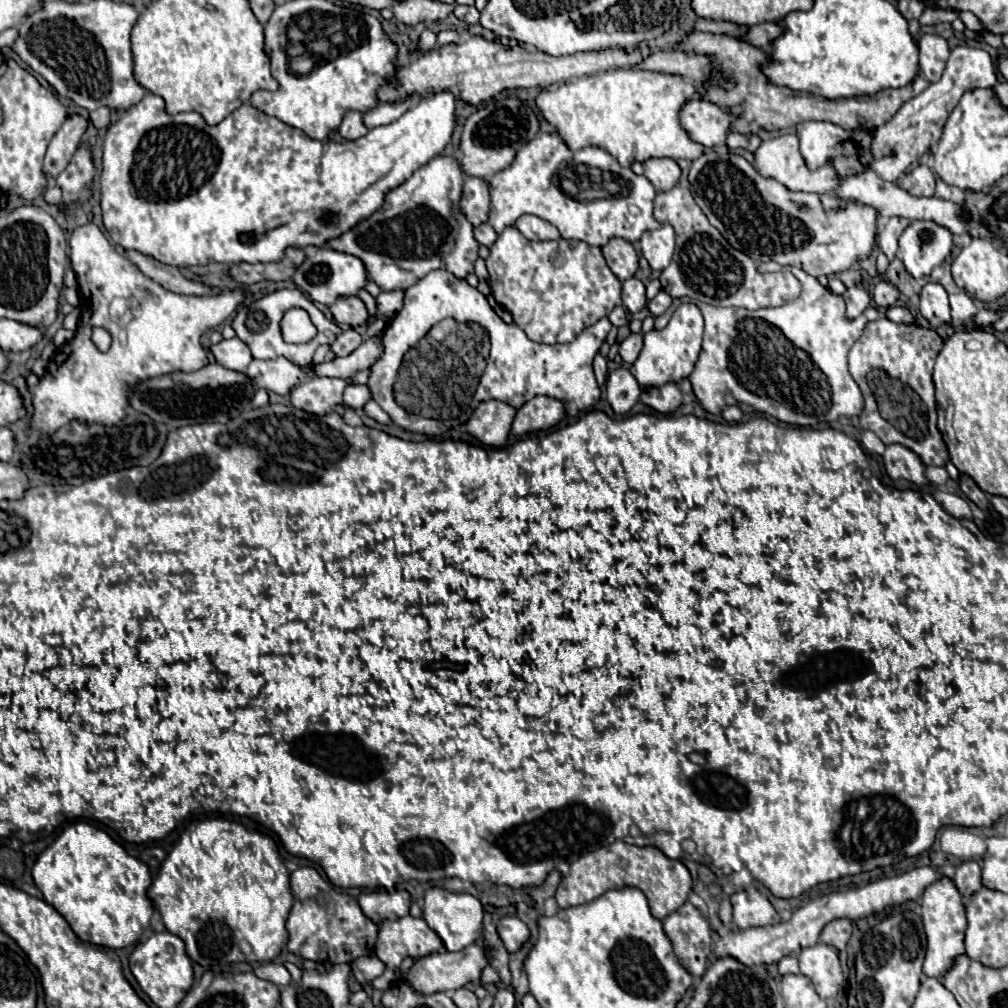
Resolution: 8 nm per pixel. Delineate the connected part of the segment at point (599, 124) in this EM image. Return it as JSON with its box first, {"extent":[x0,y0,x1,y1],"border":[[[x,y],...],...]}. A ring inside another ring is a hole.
{"extent":[536,68,704,168],"border":[[[616,68],[564,82],[556,90],[542,90],[536,96],[536,106],[570,150],[598,146],[608,150],[624,168],[630,168],[634,162],[650,158],[684,158],[692,162],[702,156],[704,146],[688,140],[678,124],[680,106],[694,94],[696,88],[680,76]]]}

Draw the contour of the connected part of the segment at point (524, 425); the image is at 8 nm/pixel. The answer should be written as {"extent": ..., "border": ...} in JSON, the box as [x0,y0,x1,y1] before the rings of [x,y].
{"extent":[512,396,564,436],"border":[[[534,396],[522,408],[518,408],[516,418],[512,422],[512,434],[522,436],[528,432],[548,430],[564,418],[564,404],[548,398],[548,396]]]}

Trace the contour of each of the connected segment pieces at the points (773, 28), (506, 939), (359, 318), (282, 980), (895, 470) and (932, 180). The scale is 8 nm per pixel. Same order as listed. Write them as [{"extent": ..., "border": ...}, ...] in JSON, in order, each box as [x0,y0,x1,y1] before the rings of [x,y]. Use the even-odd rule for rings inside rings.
[{"extent":[742,22,778,50],"border":[[[764,22],[750,26],[742,40],[764,50],[770,48],[770,40],[774,40],[774,36],[778,36],[778,22]]]},{"extent":[496,916,530,952],"border":[[[516,916],[500,918],[496,930],[498,930],[498,936],[502,938],[502,942],[504,942],[508,952],[516,952],[530,936],[526,924],[520,918],[516,918]]]},{"extent":[330,296,368,326],"border":[[[344,296],[338,298],[332,306],[330,312],[334,316],[336,322],[340,324],[350,324],[350,326],[360,326],[368,320],[368,310],[364,306],[364,302],[358,296]]]},{"extent":[254,962,290,986],"border":[[[270,962],[270,964],[260,964],[256,970],[254,970],[254,974],[258,976],[258,978],[262,978],[262,980],[268,980],[268,982],[272,982],[272,984],[276,984],[276,986],[286,986],[286,984],[290,984],[290,972],[282,966],[282,964],[274,964],[274,962]]]},{"extent":[882,444,928,484],"border":[[[888,444],[882,460],[884,460],[886,474],[892,480],[908,480],[914,484],[928,482],[924,476],[922,460],[918,460],[918,456],[914,456],[914,452],[910,452],[908,448],[904,448],[900,444]]]},{"extent":[900,166,936,196],"border":[[[918,166],[904,176],[900,188],[912,196],[934,196],[936,192],[936,174],[928,166]]]}]

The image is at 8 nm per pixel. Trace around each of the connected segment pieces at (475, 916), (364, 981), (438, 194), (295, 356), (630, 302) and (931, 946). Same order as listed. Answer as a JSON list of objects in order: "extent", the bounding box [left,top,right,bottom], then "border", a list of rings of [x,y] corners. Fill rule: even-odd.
[{"extent":[424,888,482,952],"border":[[[430,888],[424,894],[424,920],[428,922],[428,926],[442,938],[444,946],[450,952],[460,952],[466,946],[474,944],[480,934],[482,934],[482,904],[478,898],[462,892],[462,894],[454,894],[448,892],[444,888]]]},{"extent":[350,956,386,986],"border":[[[364,956],[364,958],[352,960],[350,968],[362,986],[372,986],[374,978],[382,976],[382,972],[386,970],[386,966],[376,956]]]},{"extent":[324,156,478,290],"border":[[[436,156],[422,168],[414,172],[412,178],[408,178],[404,184],[392,188],[380,210],[358,222],[354,228],[344,232],[338,238],[328,240],[324,246],[352,254],[360,258],[368,270],[368,276],[382,288],[382,290],[396,290],[396,288],[410,288],[416,284],[426,272],[444,268],[452,272],[458,278],[466,278],[474,270],[474,262],[478,258],[478,242],[472,236],[472,226],[460,212],[460,198],[462,198],[462,182],[464,172],[458,166],[458,162],[450,156]]]},{"extent":[232,290,342,364],"border":[[[276,290],[272,294],[266,294],[262,296],[260,300],[252,302],[250,306],[242,306],[232,322],[232,328],[236,330],[236,336],[248,344],[248,348],[252,350],[252,356],[258,358],[258,360],[274,360],[278,356],[286,356],[288,360],[294,360],[296,364],[308,364],[312,362],[312,356],[316,352],[318,346],[322,344],[332,344],[336,340],[336,336],[342,332],[334,322],[330,322],[316,306],[312,300],[308,300],[300,290]],[[292,308],[302,308],[306,310],[310,316],[312,316],[312,324],[318,328],[318,334],[306,342],[306,344],[288,344],[284,338],[282,338],[282,328],[280,328],[280,322],[284,318],[284,314]]]},{"extent":[622,278,648,314],"border":[[[628,278],[622,282],[622,306],[636,314],[640,312],[644,306],[648,304],[648,298],[646,298],[646,290],[644,290],[644,284],[638,280],[638,278]]]},{"extent":[922,878,966,978],"border":[[[942,878],[934,884],[930,884],[924,890],[922,896],[922,922],[926,932],[926,960],[924,960],[924,974],[930,978],[944,978],[952,966],[954,960],[962,954],[966,954],[964,948],[964,932],[966,932],[966,910],[960,892],[954,888],[954,882],[950,878]]]}]

